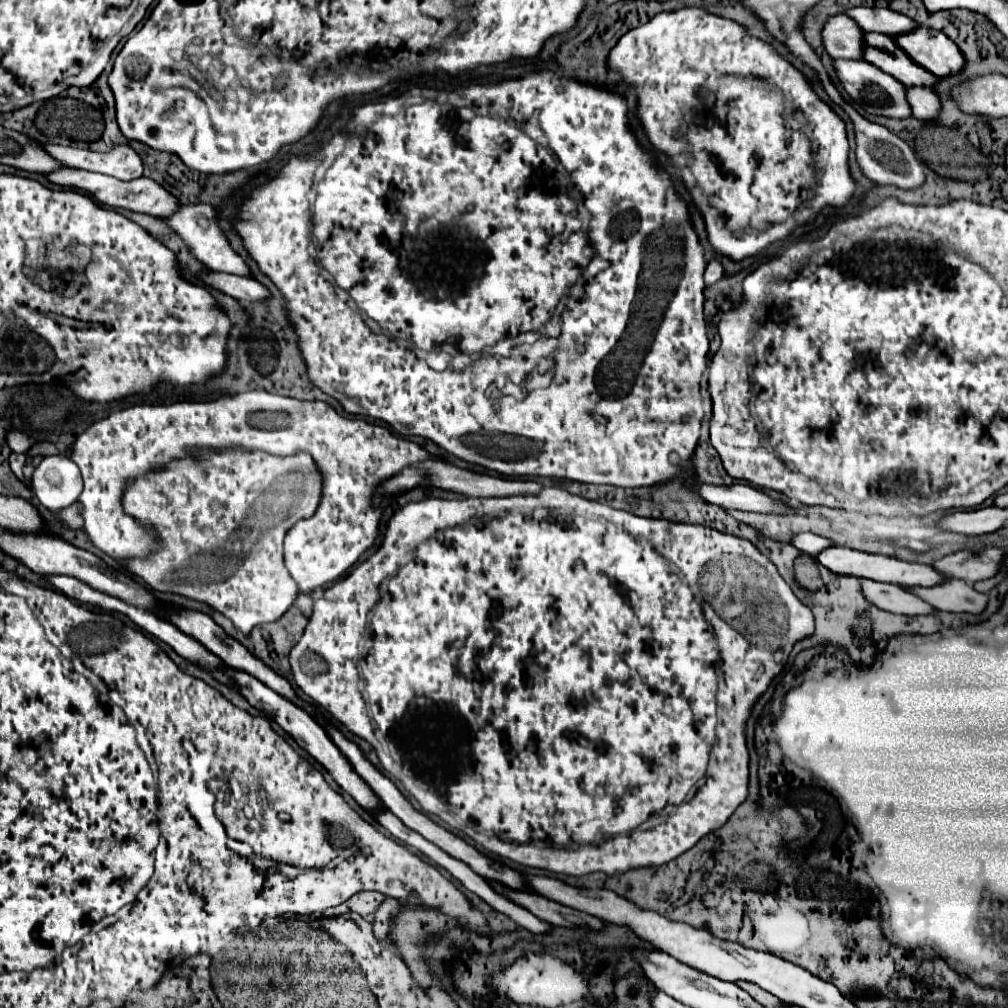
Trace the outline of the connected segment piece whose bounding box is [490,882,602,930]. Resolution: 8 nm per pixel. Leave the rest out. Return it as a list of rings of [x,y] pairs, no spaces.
[[[490,882],[490,886],[494,890],[498,890],[498,894],[514,900],[516,904],[524,906],[526,910],[534,912],[540,920],[554,924],[554,926],[592,926],[592,928],[602,928],[602,920],[588,916],[584,912],[578,912],[574,908],[562,906],[554,900],[548,900],[544,896],[538,896],[536,892],[524,892],[524,890],[506,890],[504,886],[498,886],[498,882]]]

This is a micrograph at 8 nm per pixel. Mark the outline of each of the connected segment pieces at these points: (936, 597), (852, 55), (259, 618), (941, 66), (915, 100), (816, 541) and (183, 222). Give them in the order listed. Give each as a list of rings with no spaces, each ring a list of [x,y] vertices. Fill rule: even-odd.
[[[950,578],[950,582],[944,582],[942,586],[932,586],[932,588],[914,586],[912,592],[914,596],[922,598],[926,604],[934,606],[936,610],[948,610],[948,612],[978,614],[988,602],[986,594],[976,592],[972,584],[954,578]]]
[[[832,16],[822,32],[826,52],[834,60],[862,60],[862,34],[866,32],[850,16]]]
[[[222,450],[218,454],[202,452],[202,458],[196,460],[176,460],[174,464],[162,468],[160,474],[154,472],[148,478],[138,478],[126,488],[122,500],[124,512],[152,524],[162,538],[162,548],[146,560],[130,560],[122,562],[122,566],[140,576],[152,590],[184,594],[210,604],[214,610],[230,618],[238,630],[248,634],[258,624],[278,620],[296,598],[298,586],[284,570],[282,540],[296,520],[314,514],[320,500],[318,476],[320,474],[308,454],[278,458],[262,450]]]
[[[920,26],[914,32],[900,34],[896,42],[916,64],[938,78],[952,76],[966,66],[966,58],[958,46],[938,30]]]
[[[918,86],[908,88],[908,102],[912,106],[912,116],[922,122],[934,120],[942,112],[940,98],[930,88],[918,88]]]
[[[812,532],[796,534],[796,536],[792,538],[792,544],[794,544],[800,552],[810,554],[810,556],[818,556],[818,552],[822,552],[822,550],[826,550],[826,548],[834,546],[834,542],[832,542],[832,540],[822,538],[822,536],[818,536],[818,534],[812,534]]]
[[[194,204],[194,206],[182,206],[174,216],[166,218],[170,228],[184,240],[184,244],[190,248],[190,252],[202,260],[210,270],[216,272],[228,272],[228,274],[238,274],[238,276],[252,276],[248,264],[242,260],[238,252],[232,250],[228,236],[220,228],[220,218],[218,210],[212,208],[210,204]]]

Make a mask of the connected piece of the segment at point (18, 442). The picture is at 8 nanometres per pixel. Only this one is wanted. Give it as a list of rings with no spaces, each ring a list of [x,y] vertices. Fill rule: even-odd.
[[[14,430],[14,432],[10,432],[6,440],[8,440],[8,446],[12,448],[12,452],[26,452],[26,450],[34,444],[26,434],[16,432],[16,430]]]

